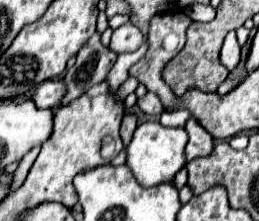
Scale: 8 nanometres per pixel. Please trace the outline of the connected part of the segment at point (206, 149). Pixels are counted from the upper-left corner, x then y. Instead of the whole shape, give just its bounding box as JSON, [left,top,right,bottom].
[186,119,214,161]

